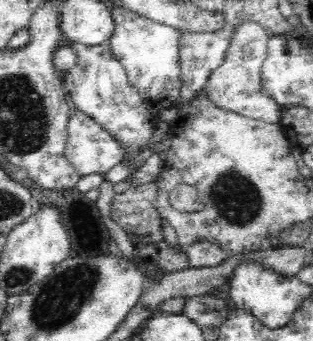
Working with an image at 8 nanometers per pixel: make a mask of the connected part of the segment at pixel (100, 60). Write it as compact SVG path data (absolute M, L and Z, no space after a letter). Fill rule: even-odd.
M73 41L70 45L77 53L77 60L63 74L64 87L68 95L77 110L83 110L101 125L105 125L115 137L121 139L121 145L127 149L123 161L130 161L147 146L157 117L149 113L149 104L130 83L124 66L111 54L108 41L95 46Z

